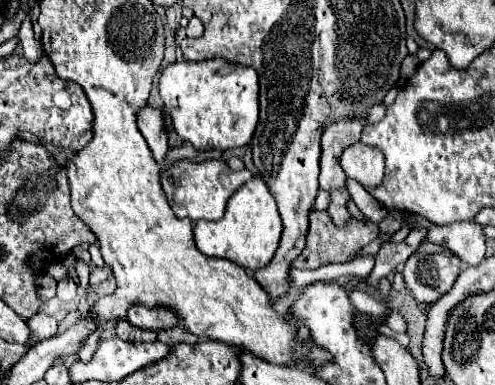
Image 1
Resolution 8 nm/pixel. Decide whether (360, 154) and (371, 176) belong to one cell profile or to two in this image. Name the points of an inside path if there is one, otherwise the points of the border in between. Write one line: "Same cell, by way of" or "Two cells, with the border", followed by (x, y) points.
Same cell, by way of (369, 164)

